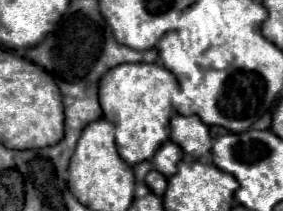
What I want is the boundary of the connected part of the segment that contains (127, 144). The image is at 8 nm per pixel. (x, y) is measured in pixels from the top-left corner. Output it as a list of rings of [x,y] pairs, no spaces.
[[[122,63],[100,79],[100,105],[104,119],[116,127],[116,145],[120,157],[134,165],[154,157],[154,151],[170,135],[170,93],[178,89],[176,77],[156,63]]]

